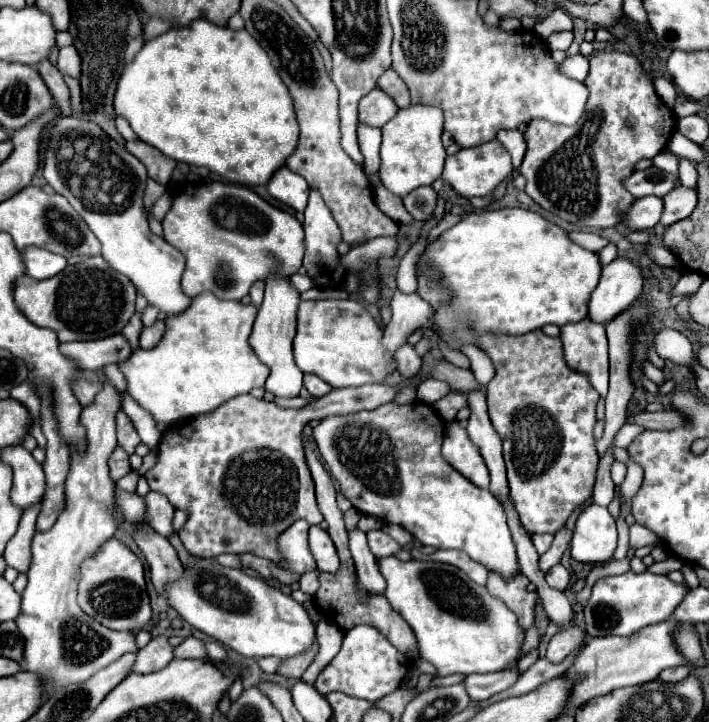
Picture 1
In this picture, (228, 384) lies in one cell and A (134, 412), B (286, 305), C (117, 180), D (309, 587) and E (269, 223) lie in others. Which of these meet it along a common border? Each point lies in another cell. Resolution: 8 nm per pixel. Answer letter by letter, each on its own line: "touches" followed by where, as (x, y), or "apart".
A: touches (140, 406)
B: touches (254, 352)
C: touches (182, 310)
D: apart
E: touches (215, 296)

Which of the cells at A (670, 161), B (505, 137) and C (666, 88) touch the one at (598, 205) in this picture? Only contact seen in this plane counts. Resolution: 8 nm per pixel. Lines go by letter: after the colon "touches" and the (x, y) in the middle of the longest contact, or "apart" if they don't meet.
A: touches (657, 153)
B: touches (525, 149)
C: touches (660, 97)

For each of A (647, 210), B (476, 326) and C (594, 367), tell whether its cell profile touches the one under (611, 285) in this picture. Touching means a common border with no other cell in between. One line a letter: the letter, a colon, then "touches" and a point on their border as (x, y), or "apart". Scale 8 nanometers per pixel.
A: apart
B: touches (593, 291)
C: touches (595, 320)

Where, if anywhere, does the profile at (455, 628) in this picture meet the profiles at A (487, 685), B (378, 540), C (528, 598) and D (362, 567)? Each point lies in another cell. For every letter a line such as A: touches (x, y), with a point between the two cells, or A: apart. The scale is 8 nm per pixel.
A: touches (487, 672)
B: touches (385, 556)
C: touches (506, 605)
D: touches (381, 575)

